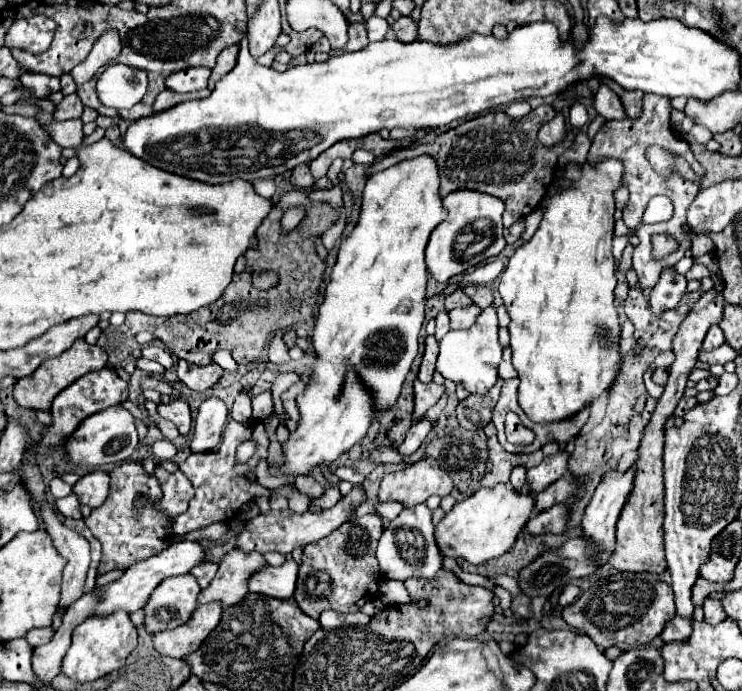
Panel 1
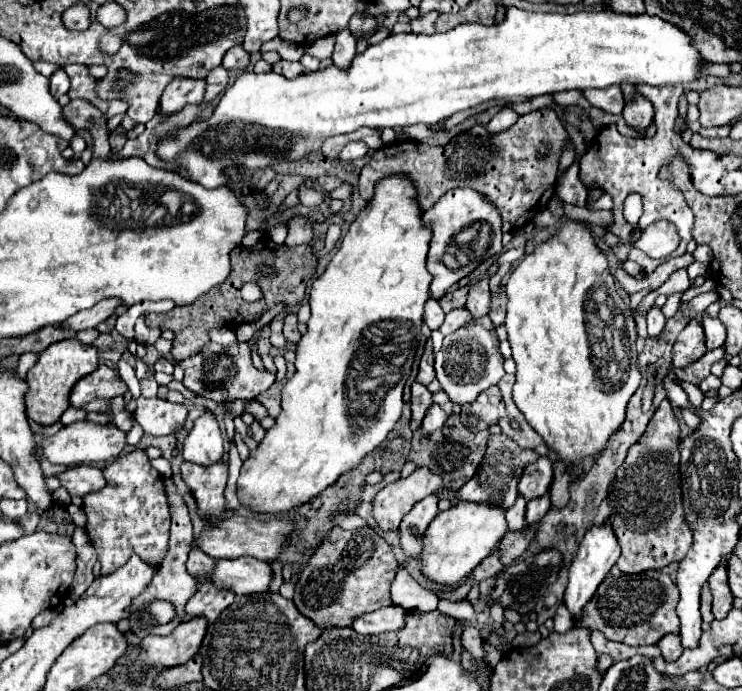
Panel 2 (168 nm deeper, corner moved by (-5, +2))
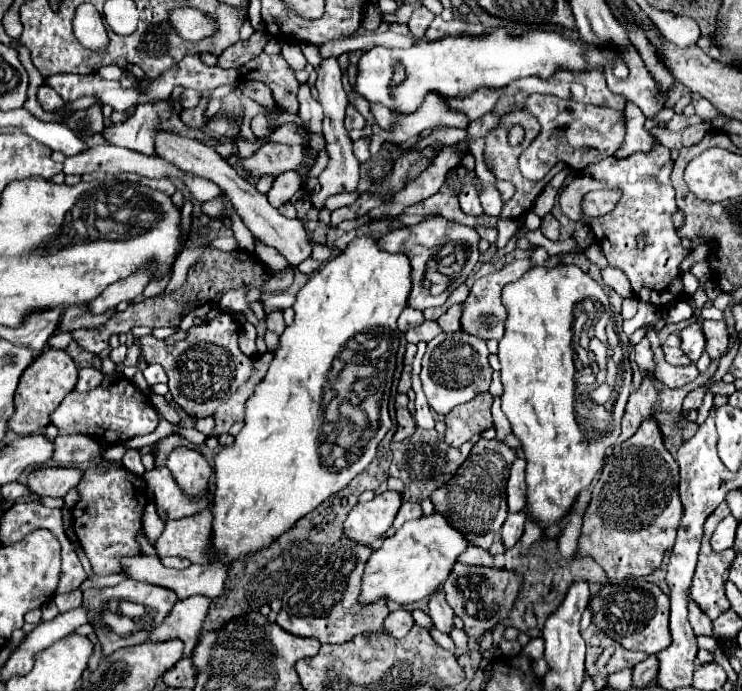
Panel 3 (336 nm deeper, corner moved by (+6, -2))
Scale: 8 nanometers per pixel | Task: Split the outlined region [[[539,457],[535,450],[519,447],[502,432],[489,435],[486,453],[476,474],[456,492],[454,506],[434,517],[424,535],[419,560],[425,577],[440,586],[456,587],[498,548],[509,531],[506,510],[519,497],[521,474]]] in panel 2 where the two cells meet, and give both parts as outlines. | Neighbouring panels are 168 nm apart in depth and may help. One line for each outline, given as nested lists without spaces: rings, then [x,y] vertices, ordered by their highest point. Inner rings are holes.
[[[502,432],[497,435],[489,435],[486,453],[478,470],[476,470],[476,474],[456,492],[456,500],[491,503],[493,505],[503,505],[504,508],[512,507],[519,497],[518,484],[524,468],[536,462],[539,457],[541,456],[535,450],[519,447],[517,443]]]
[[[456,500],[451,509],[439,512],[423,538],[419,558],[423,575],[440,586],[456,587],[498,548],[508,533],[506,510],[503,505]]]

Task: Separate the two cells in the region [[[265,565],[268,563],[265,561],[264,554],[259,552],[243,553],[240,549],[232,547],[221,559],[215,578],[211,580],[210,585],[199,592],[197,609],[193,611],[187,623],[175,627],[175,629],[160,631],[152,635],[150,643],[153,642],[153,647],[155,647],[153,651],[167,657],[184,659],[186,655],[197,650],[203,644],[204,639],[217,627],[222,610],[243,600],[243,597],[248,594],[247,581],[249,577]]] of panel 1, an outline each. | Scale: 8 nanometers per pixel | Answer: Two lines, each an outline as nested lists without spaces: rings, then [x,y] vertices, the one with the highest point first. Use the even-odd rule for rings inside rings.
[[[232,547],[221,559],[210,585],[199,592],[198,606],[218,602],[224,609],[239,603],[248,594],[247,581],[251,574],[265,565],[268,563],[264,554],[243,553]]]
[[[218,602],[197,606],[187,623],[152,635],[150,643],[153,642],[155,647],[153,651],[167,657],[184,659],[197,650],[217,627],[222,610]]]

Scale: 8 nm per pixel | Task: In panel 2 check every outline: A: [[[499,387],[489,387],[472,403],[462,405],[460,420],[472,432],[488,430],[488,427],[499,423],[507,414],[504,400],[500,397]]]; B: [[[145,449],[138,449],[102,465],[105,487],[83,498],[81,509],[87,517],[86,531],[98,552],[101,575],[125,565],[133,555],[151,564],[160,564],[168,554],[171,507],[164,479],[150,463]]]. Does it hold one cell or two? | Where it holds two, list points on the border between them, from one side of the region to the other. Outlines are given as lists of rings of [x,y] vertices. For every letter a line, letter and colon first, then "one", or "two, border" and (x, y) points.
A: one
B: one

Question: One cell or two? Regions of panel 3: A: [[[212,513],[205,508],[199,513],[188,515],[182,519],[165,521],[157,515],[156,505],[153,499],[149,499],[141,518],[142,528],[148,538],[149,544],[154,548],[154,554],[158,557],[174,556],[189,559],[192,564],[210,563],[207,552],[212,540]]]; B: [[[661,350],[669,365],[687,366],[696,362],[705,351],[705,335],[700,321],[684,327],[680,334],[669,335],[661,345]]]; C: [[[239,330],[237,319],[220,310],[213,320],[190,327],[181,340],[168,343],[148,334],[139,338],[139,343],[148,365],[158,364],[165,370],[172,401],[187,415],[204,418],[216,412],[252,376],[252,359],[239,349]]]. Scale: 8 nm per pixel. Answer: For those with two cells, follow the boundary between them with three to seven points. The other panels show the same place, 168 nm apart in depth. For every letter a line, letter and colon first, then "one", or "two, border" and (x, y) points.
A: two, border (166, 521), (162, 531), (154, 539), (152, 546)
B: two, border (680, 334), (680, 349), (691, 362)
C: one

